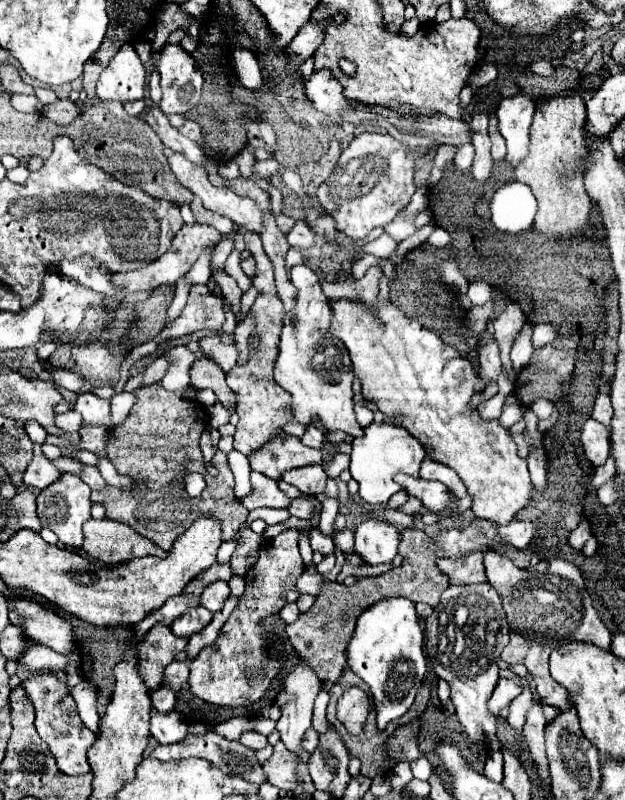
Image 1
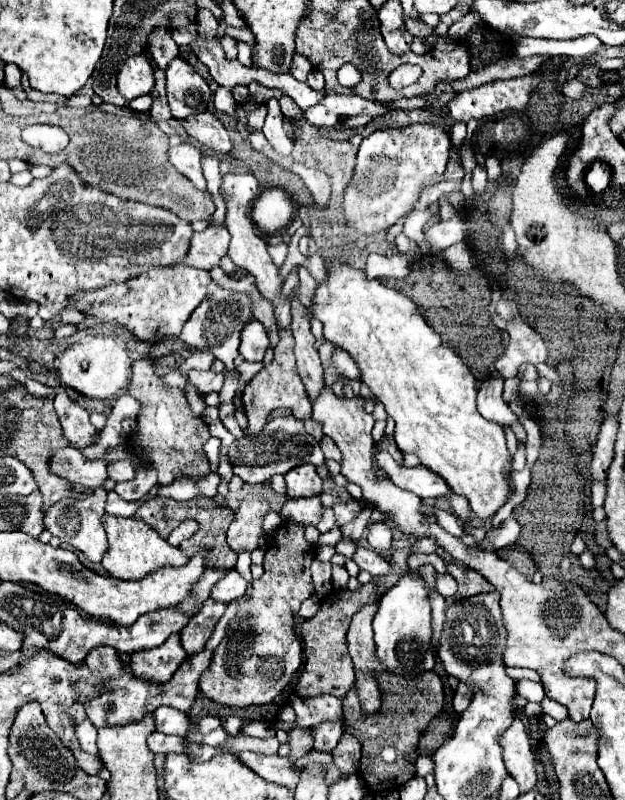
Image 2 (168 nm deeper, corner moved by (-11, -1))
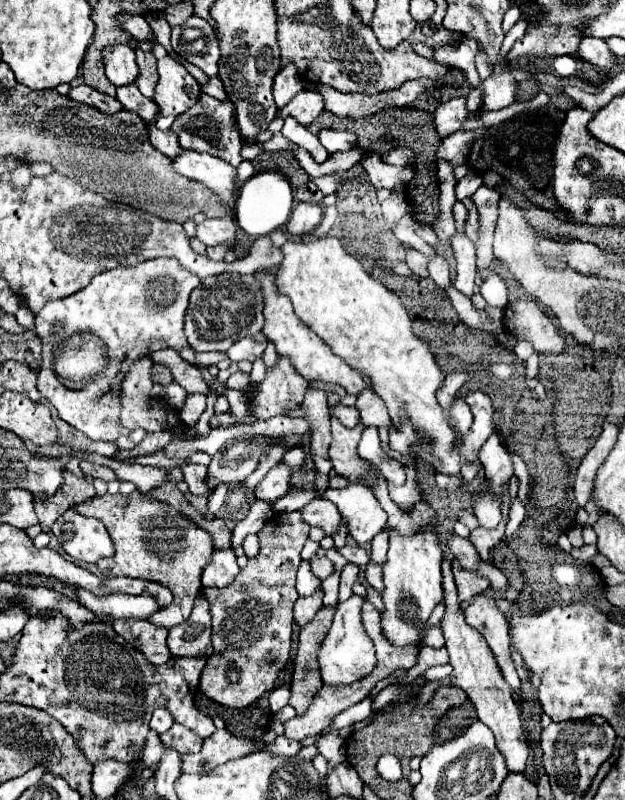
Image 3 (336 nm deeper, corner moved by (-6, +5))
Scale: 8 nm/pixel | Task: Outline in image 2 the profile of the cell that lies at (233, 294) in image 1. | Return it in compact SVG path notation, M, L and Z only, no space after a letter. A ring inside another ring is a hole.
M251 317L251 323L247 323L247 327L243 327L243 331L241 331L239 353L247 361L263 361L267 345L269 345L269 337L267 337L263 323L259 323L255 317Z

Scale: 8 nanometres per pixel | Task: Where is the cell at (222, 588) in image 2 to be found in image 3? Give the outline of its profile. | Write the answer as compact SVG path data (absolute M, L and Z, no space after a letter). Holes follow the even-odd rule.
M214 549L210 563L202 571L202 585L204 587L228 587L236 579L238 571L240 567L236 563L234 549Z

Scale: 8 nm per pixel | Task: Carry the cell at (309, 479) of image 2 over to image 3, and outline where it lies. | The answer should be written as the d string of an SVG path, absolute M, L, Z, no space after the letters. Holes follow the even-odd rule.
M276 465L270 469L270 473L266 473L266 477L260 481L260 485L254 489L256 499L274 503L276 499L280 499L282 495L286 495L290 491L288 479L290 479L292 469L288 465Z

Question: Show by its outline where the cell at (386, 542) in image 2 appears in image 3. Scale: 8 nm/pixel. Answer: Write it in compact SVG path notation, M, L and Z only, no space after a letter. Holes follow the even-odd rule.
M348 485L338 491L328 489L324 497L338 507L348 525L348 535L354 537L358 545L370 543L372 537L386 525L386 513L380 509L372 489L366 485Z

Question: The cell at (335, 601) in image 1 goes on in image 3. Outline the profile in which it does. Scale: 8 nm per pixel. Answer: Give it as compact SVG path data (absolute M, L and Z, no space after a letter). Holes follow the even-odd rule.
M322 607L314 619L300 631L298 637L298 649L294 657L294 675L292 675L292 697L290 705L294 707L296 715L302 715L314 695L322 687L322 677L320 677L320 667L318 667L318 649L322 645L322 639L326 637L332 617L334 617L334 607Z

